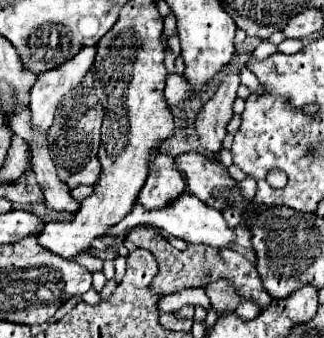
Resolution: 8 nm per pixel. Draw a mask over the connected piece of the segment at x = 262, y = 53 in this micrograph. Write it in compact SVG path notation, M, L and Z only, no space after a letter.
M263 40L260 45L253 51L252 56L256 60L261 61L271 56L275 52L277 52L276 45L268 42L267 40Z

